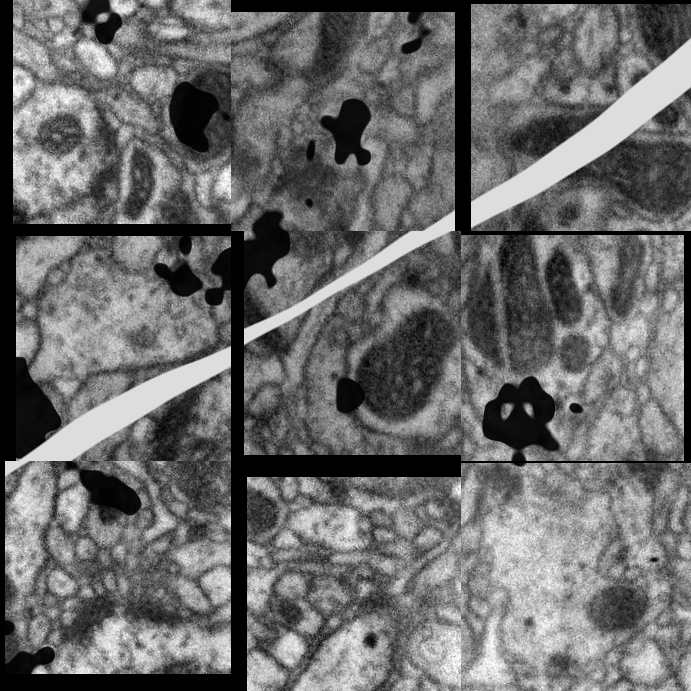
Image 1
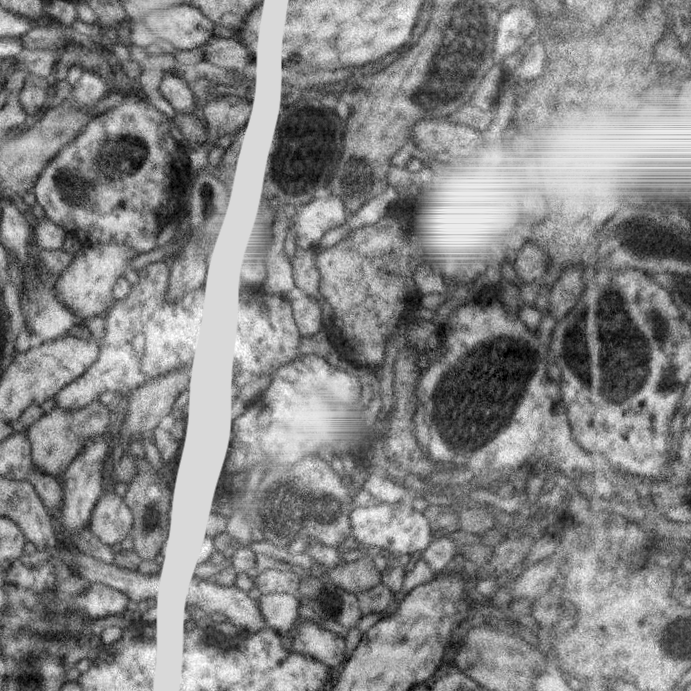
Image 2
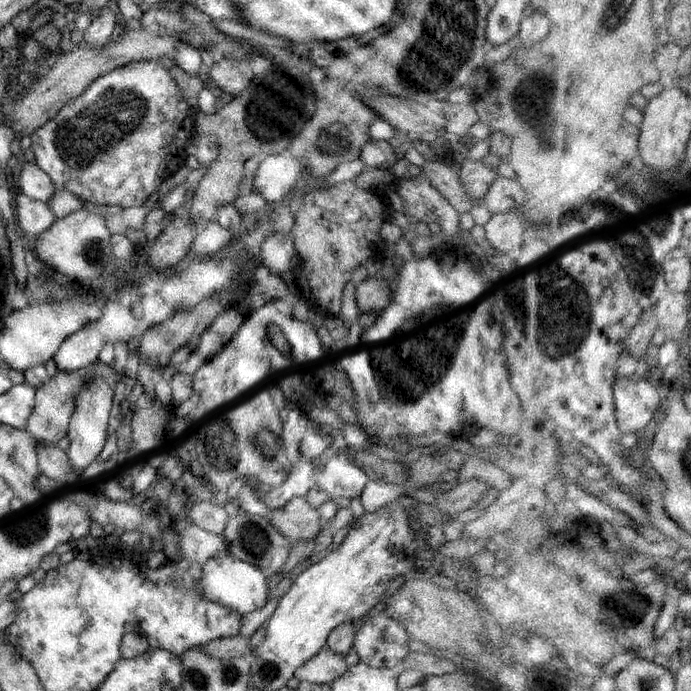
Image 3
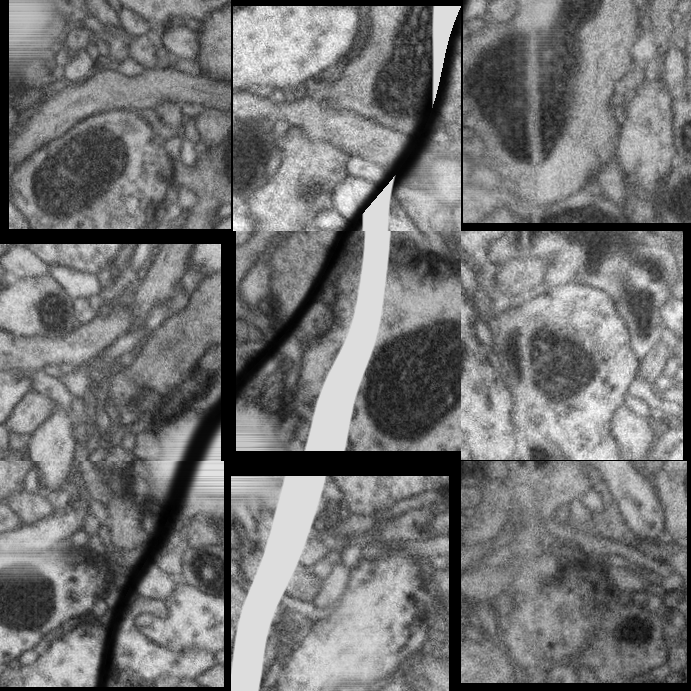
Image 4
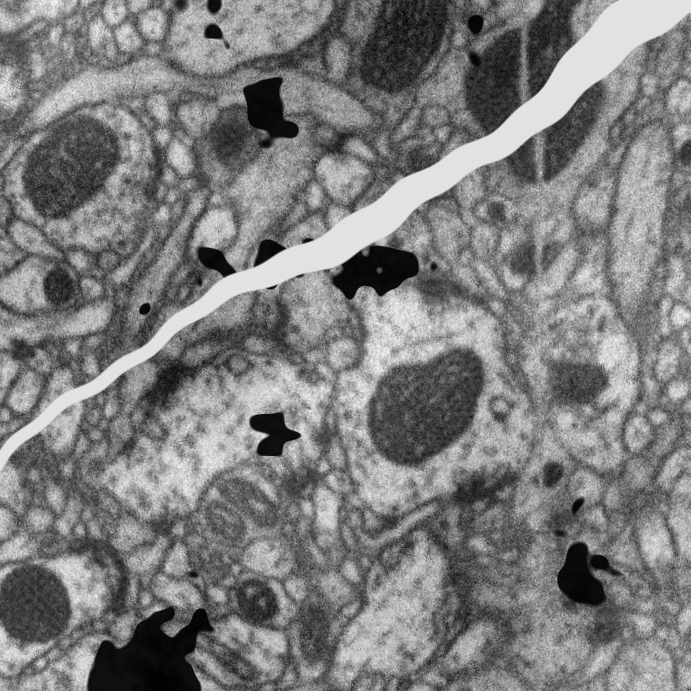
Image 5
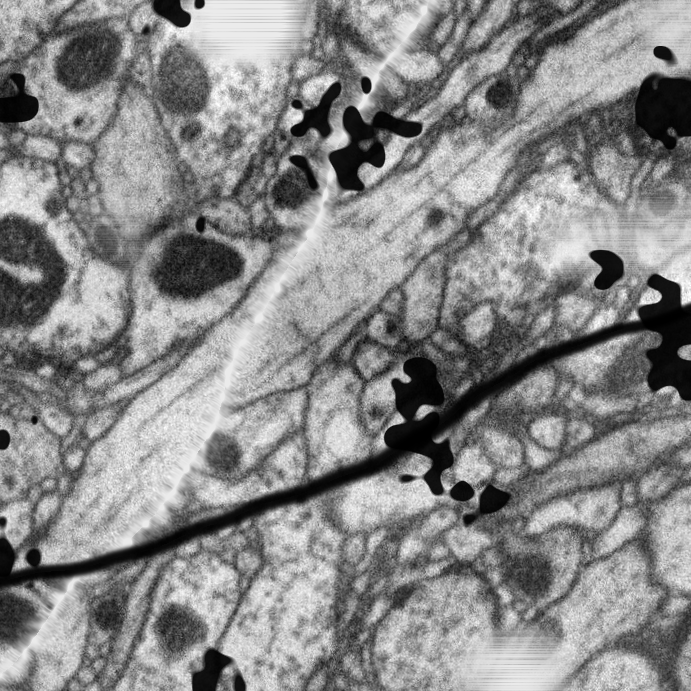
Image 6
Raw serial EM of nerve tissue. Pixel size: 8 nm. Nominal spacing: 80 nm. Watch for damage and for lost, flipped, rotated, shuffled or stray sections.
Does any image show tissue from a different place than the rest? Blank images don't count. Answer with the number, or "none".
6

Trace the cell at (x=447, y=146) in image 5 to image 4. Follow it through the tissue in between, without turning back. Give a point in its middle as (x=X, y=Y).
(x=450, y=178)

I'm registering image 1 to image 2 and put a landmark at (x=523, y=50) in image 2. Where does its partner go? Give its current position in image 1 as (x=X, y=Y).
(x=401, y=19)

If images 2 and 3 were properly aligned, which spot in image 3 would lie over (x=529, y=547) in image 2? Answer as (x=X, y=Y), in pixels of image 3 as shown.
(x=459, y=500)

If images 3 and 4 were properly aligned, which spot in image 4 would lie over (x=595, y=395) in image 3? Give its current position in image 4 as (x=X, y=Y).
(x=592, y=434)

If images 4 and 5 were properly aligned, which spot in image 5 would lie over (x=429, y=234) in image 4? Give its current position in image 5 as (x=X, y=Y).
(x=443, y=267)

